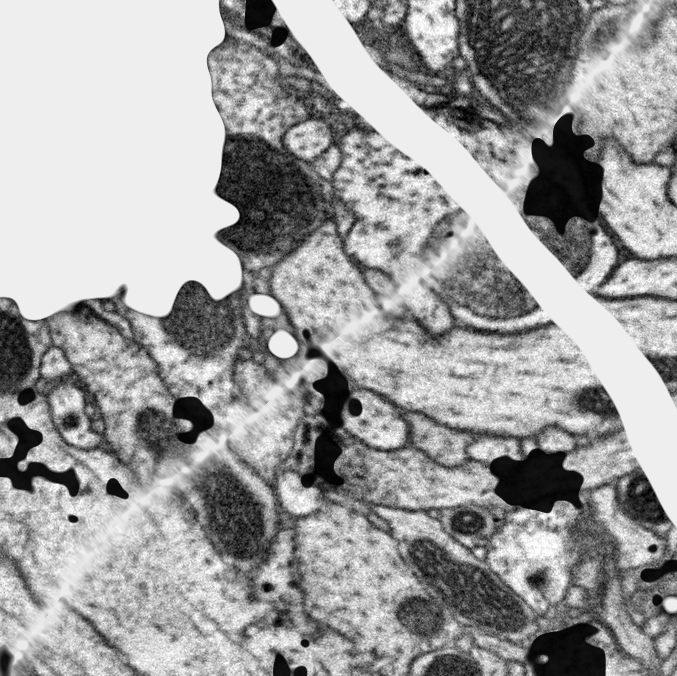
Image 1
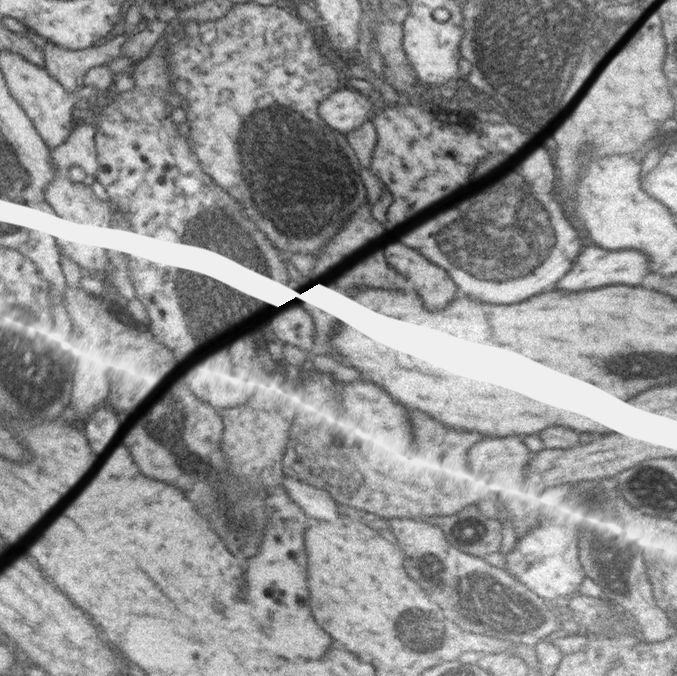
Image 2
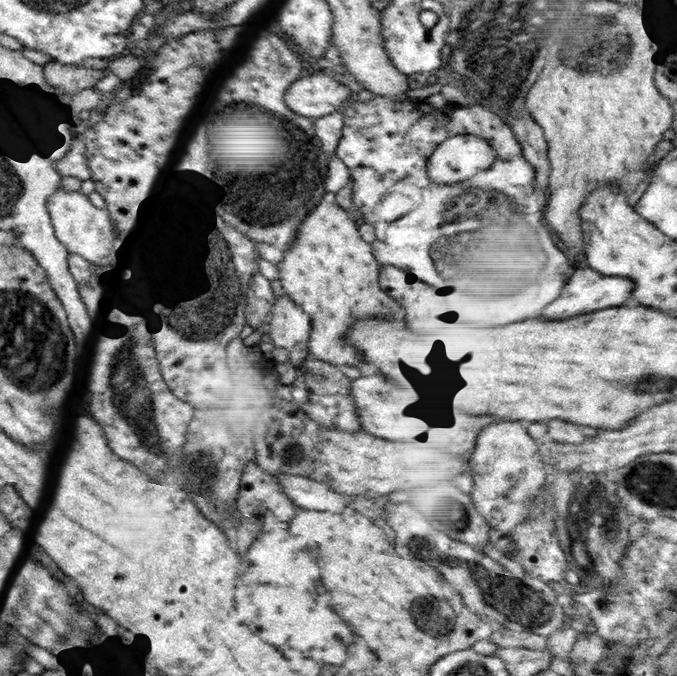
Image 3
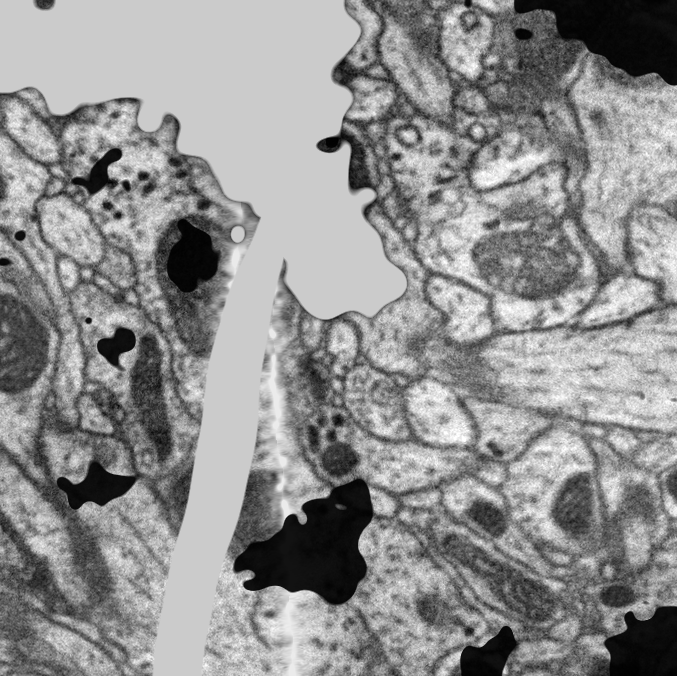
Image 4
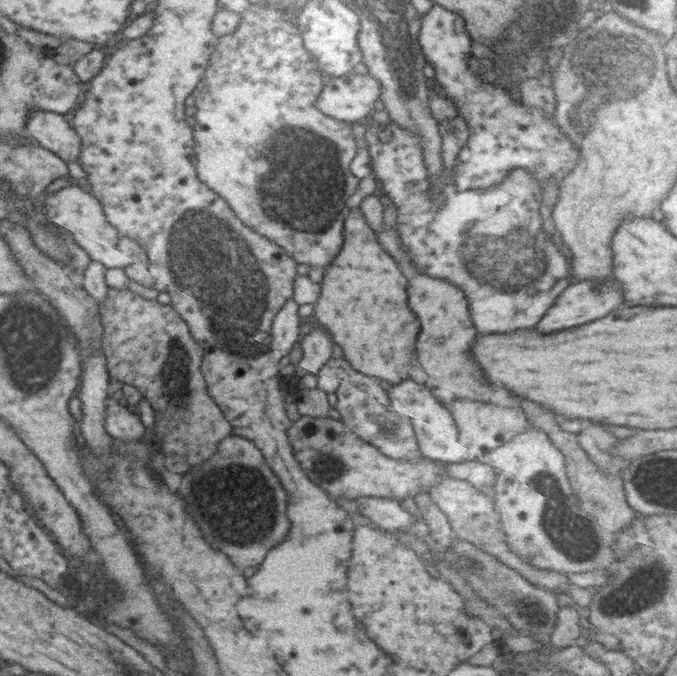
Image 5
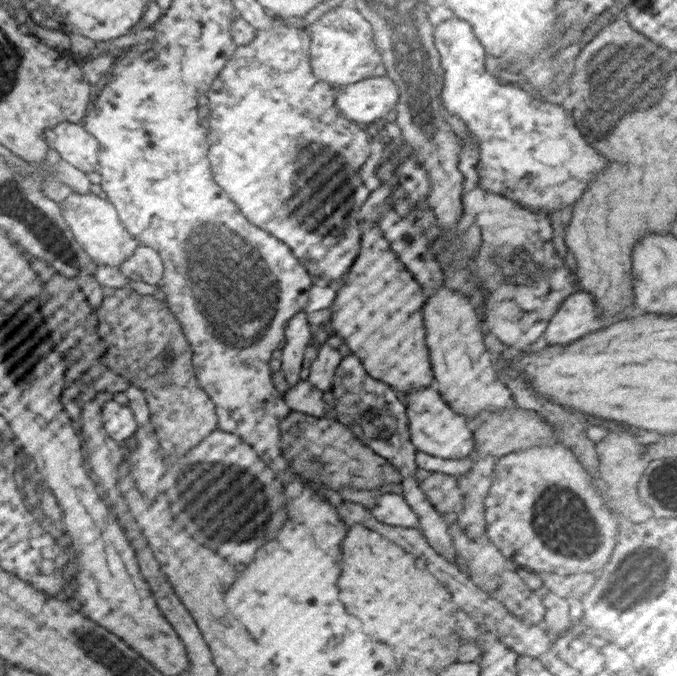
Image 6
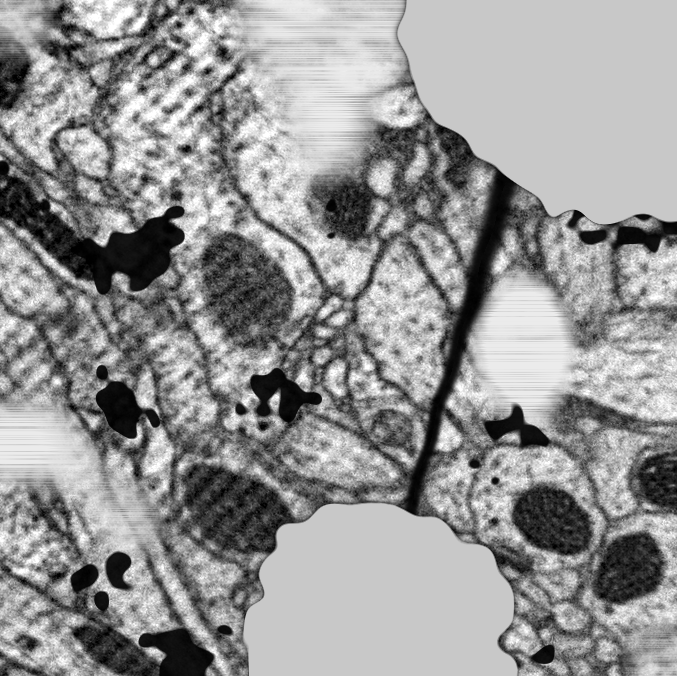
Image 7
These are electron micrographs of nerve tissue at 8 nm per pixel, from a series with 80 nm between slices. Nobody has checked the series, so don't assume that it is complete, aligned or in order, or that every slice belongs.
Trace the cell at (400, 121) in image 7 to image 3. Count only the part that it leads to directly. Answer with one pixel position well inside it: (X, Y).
(316, 96)

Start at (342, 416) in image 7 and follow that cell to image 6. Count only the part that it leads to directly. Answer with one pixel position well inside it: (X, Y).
(304, 398)

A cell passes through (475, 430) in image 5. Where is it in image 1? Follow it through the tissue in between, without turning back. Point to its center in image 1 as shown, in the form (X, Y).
(446, 447)

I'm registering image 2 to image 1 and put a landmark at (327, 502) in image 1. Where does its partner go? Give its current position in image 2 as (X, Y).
(327, 506)

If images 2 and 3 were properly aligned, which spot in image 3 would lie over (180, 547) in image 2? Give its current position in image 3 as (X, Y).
(186, 540)

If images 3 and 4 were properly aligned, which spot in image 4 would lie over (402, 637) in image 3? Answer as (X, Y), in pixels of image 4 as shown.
(404, 631)

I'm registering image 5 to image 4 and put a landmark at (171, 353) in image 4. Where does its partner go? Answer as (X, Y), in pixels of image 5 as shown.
(201, 355)

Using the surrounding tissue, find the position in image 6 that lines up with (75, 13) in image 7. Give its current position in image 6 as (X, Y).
(69, 11)

